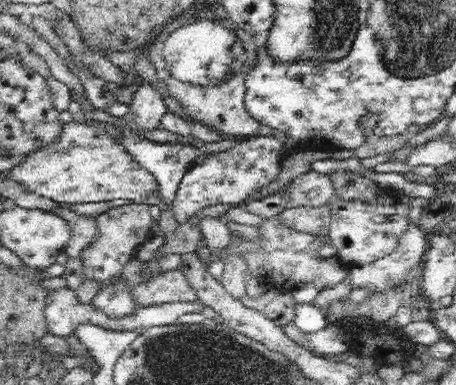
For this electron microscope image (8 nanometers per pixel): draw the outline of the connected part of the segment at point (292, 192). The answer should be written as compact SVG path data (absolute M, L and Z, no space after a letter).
M310 169L288 182L279 182L279 177L275 179L276 188L271 188L271 182L254 188L244 200L232 202L235 206L247 206L252 201L265 199L268 196L286 195L289 206L303 207L304 205L322 206L333 197L333 186L328 175L318 173Z

